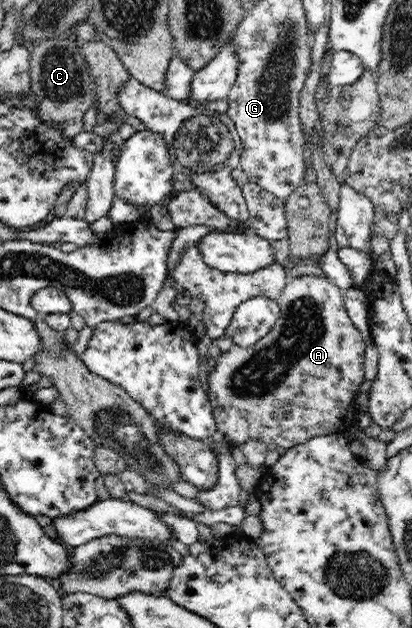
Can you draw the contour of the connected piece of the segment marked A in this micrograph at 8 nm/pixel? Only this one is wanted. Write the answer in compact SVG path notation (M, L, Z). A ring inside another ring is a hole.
M305 275L288 279L277 301L280 318L275 326L250 347L231 345L208 372L208 398L213 407L217 435L225 437L231 444L240 446L257 439L288 450L317 436L347 431L357 422L354 401L359 386L365 381L365 342L348 315L343 289L325 275Z

